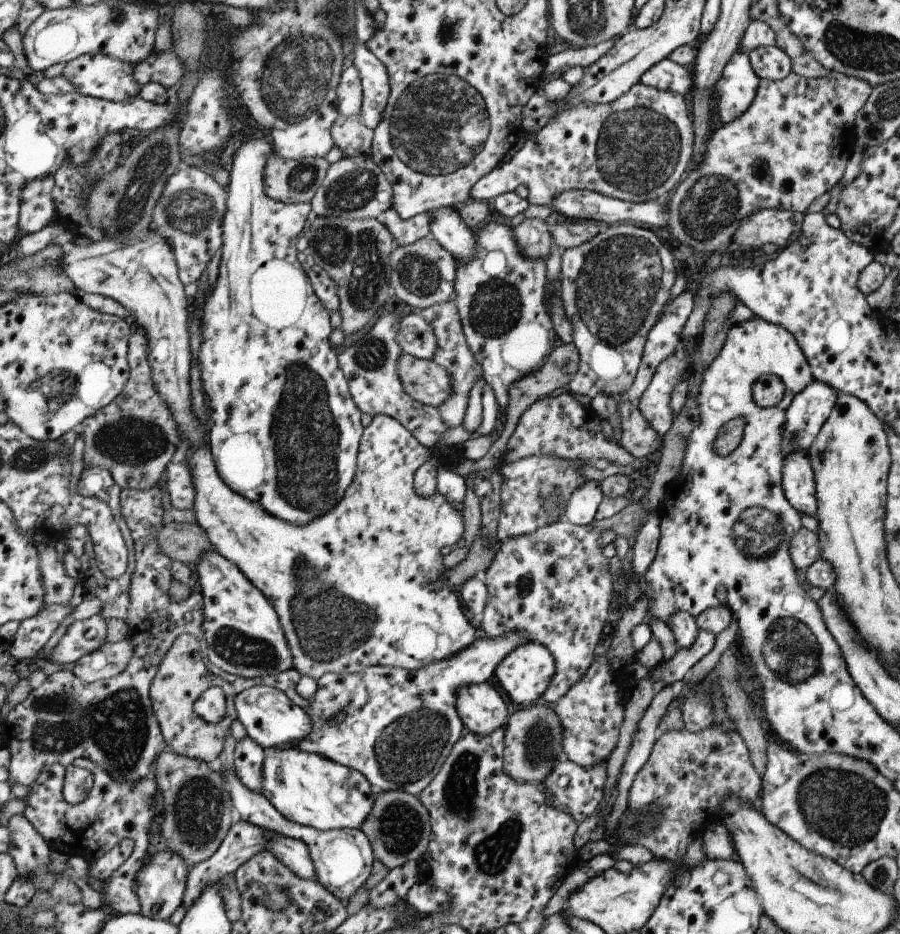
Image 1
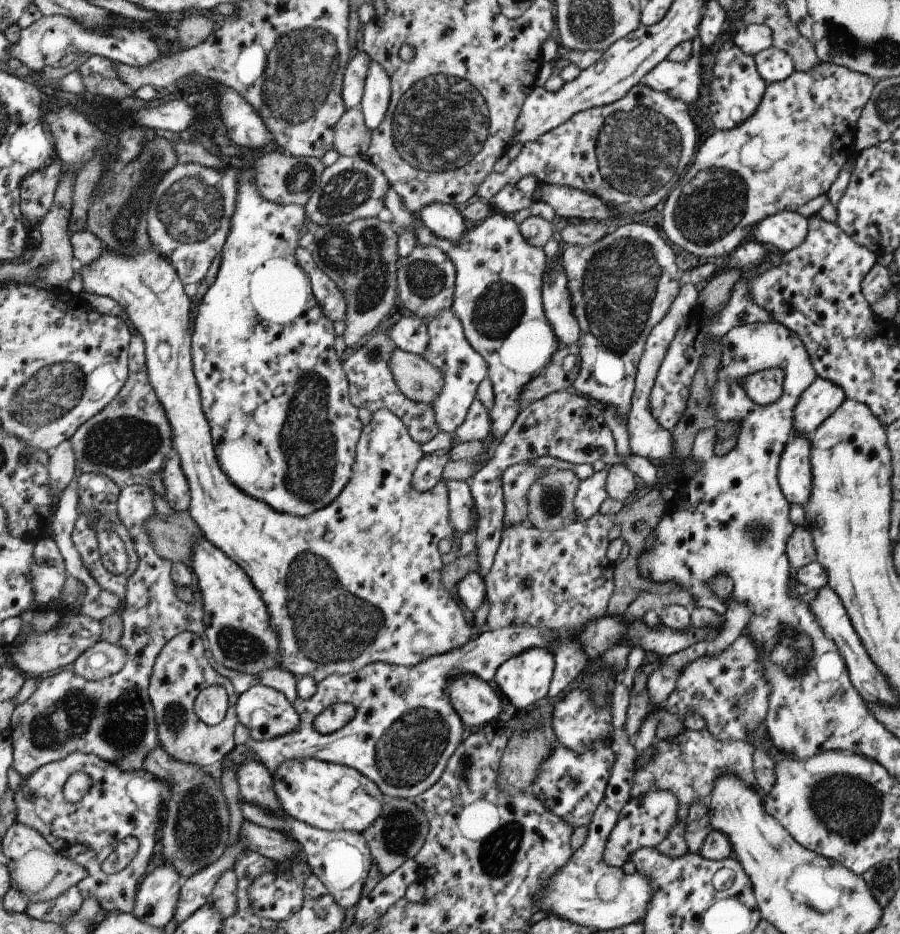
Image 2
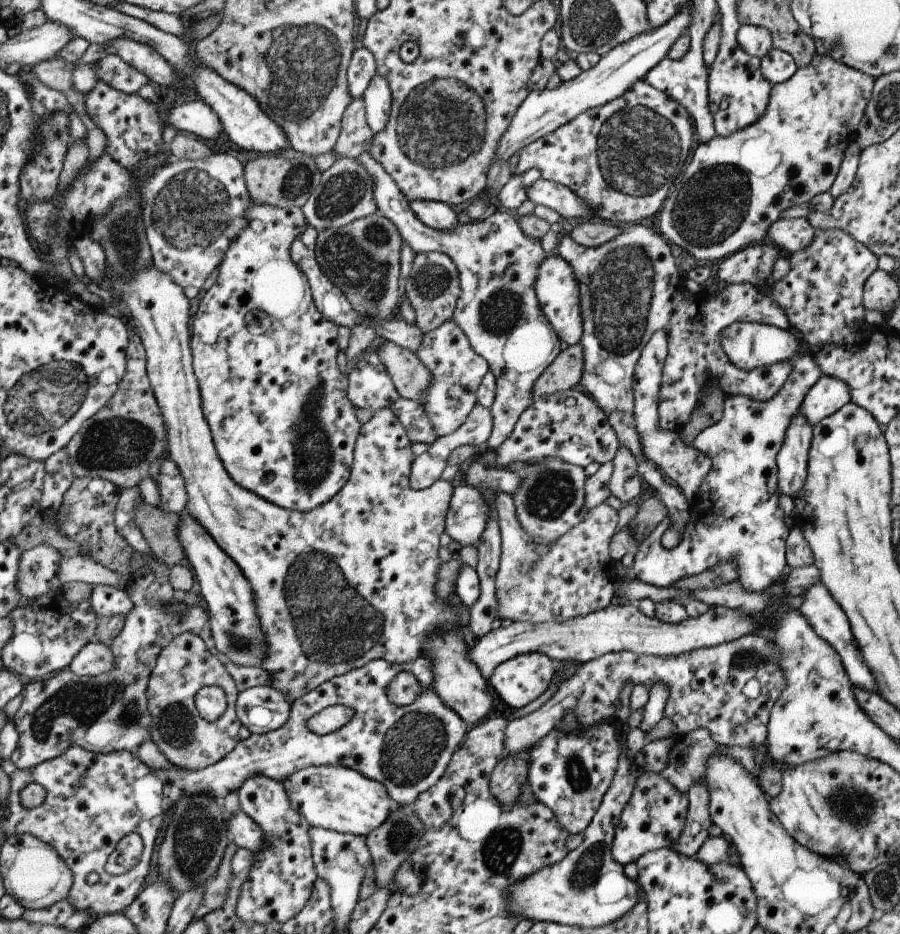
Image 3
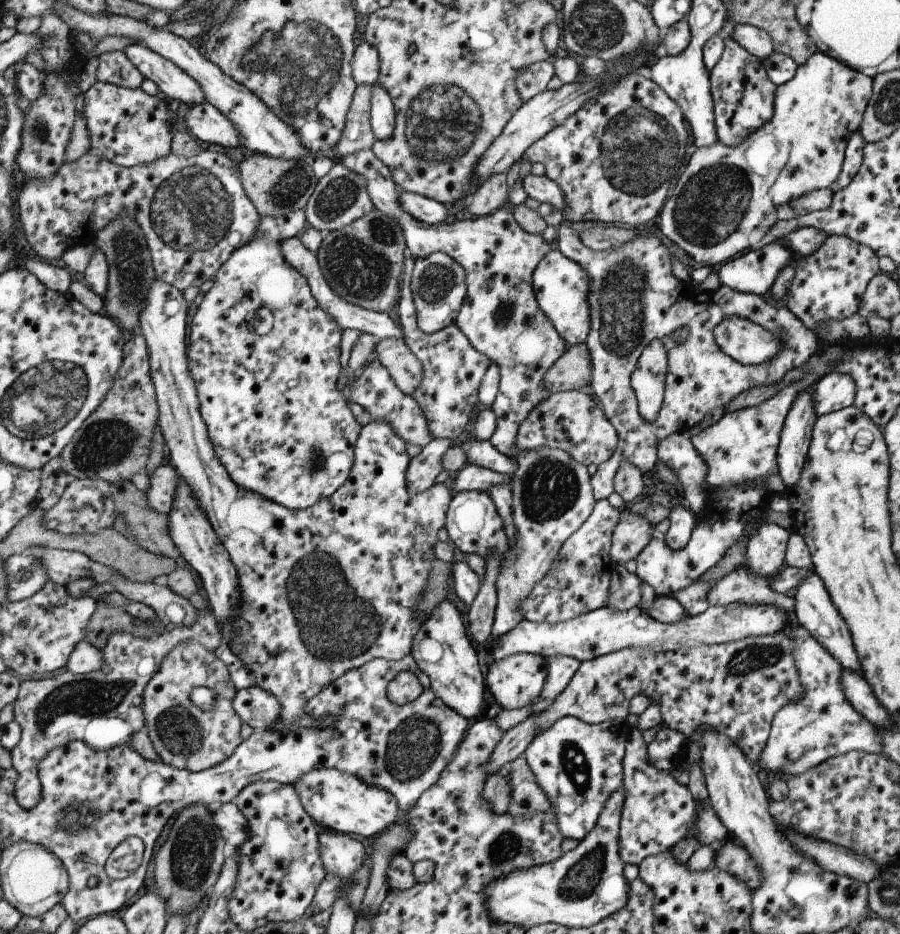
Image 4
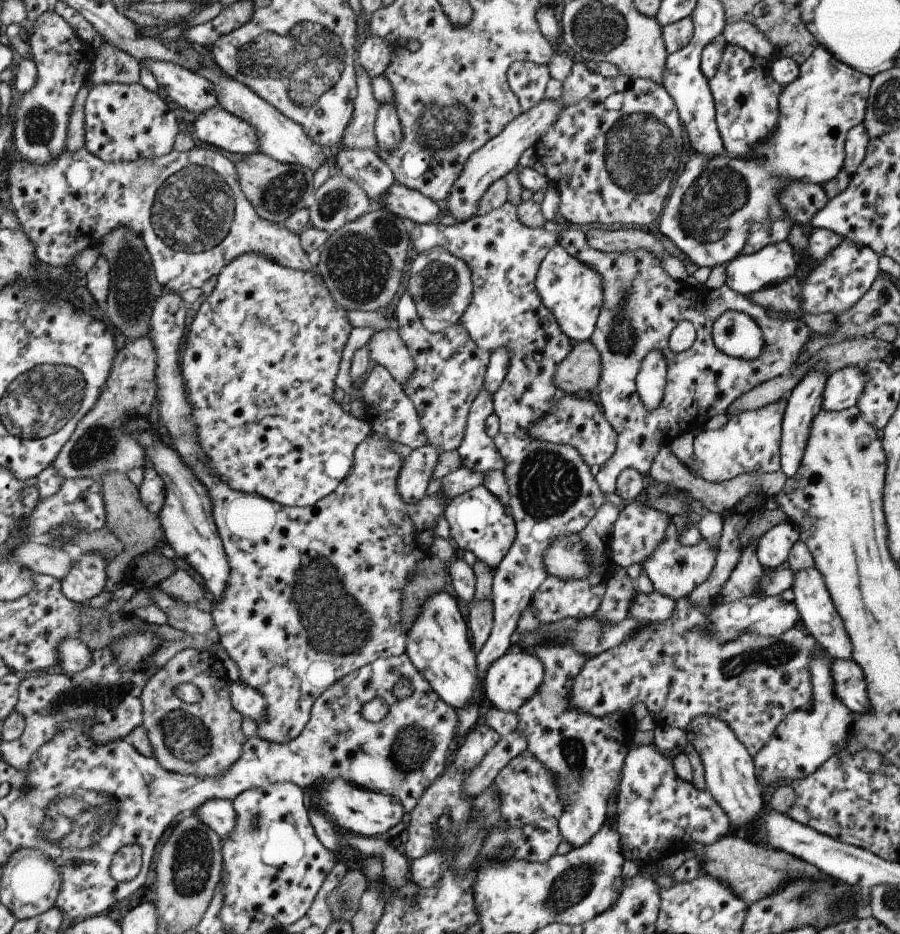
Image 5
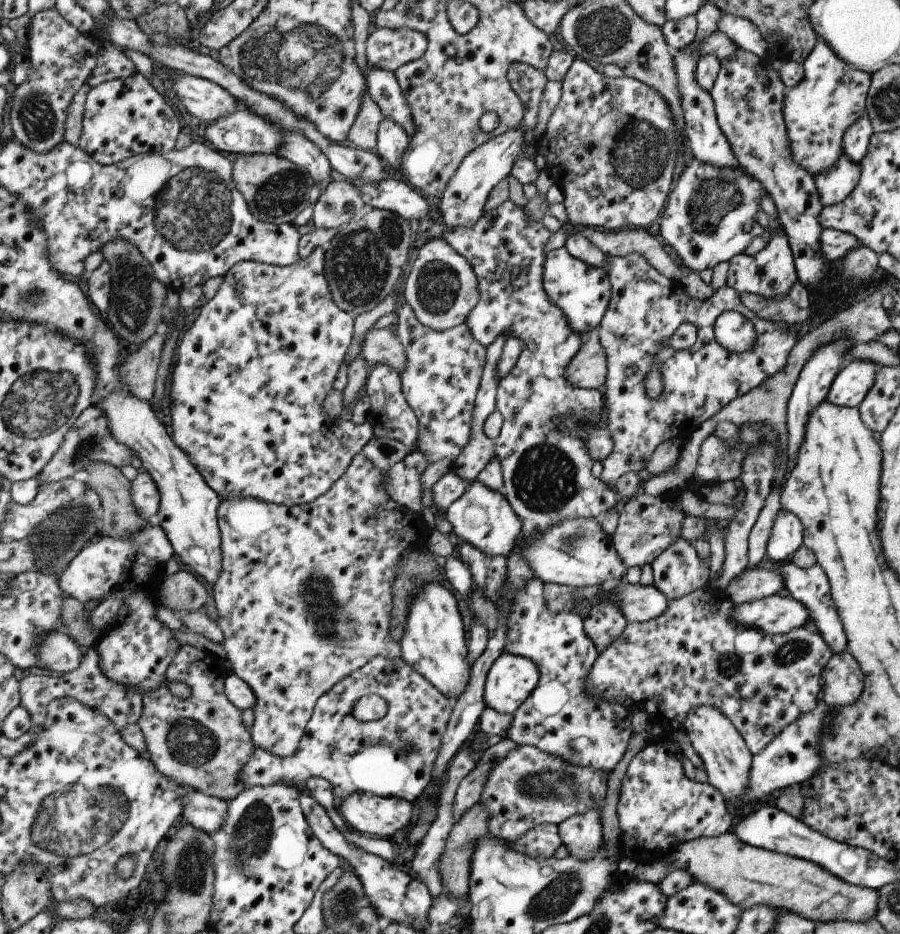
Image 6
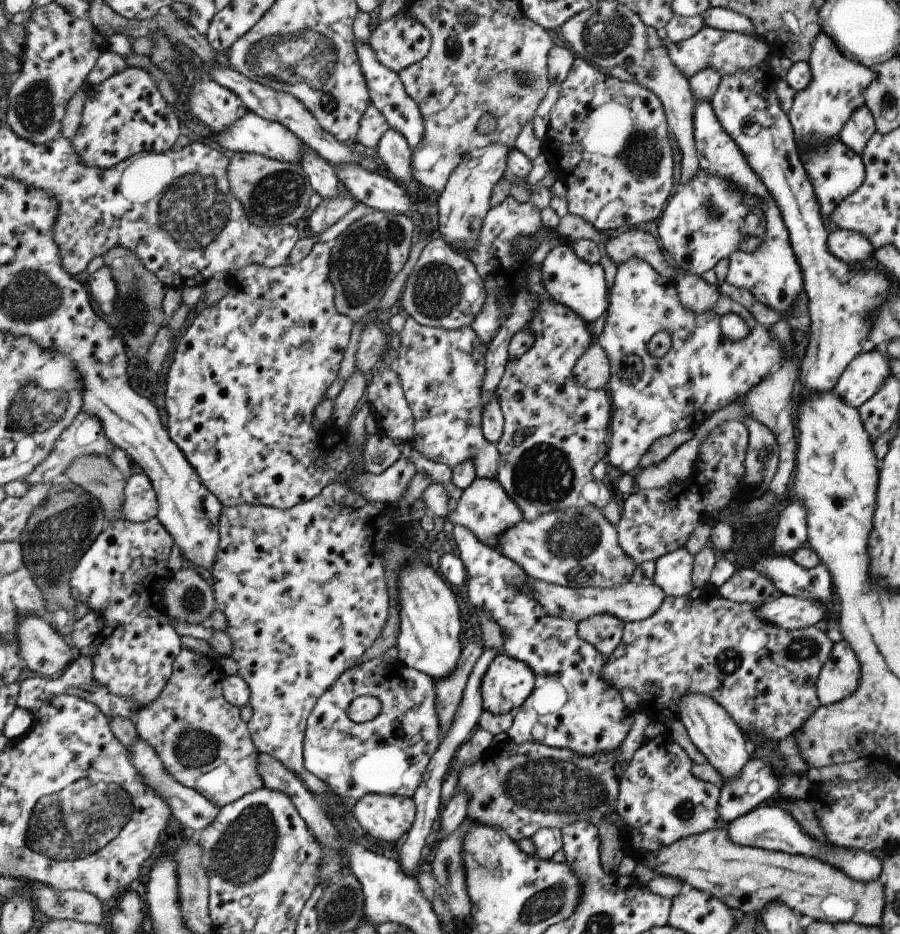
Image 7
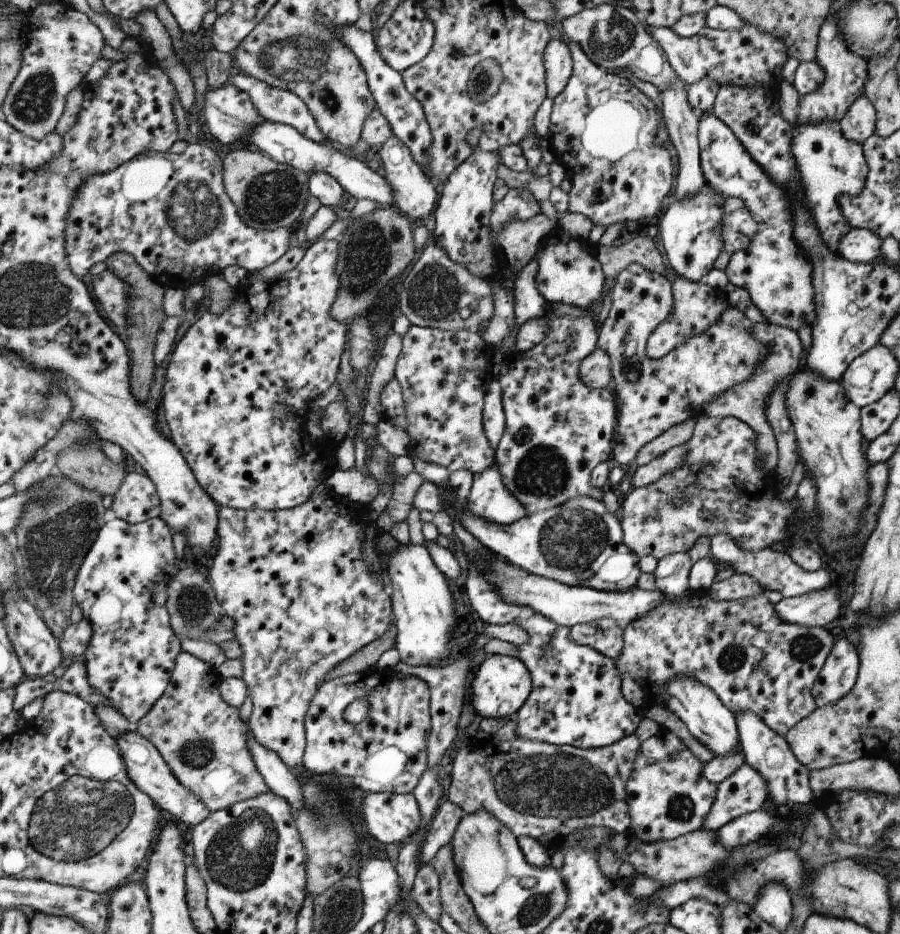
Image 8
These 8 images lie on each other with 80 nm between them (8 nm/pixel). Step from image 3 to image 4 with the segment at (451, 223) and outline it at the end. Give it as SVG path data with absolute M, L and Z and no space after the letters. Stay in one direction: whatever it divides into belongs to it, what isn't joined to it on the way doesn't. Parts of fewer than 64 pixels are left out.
M399 190L397 196L399 196L399 204L401 204L403 212L427 226L441 224L447 218L444 206L435 200L405 192L405 190Z

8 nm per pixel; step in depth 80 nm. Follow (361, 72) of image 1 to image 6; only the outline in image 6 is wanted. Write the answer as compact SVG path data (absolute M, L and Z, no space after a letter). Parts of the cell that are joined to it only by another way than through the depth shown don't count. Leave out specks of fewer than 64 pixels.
M383 116L383 120L377 126L376 146L374 146L379 158L383 158L389 168L397 169L407 146L408 137L405 130L391 118Z

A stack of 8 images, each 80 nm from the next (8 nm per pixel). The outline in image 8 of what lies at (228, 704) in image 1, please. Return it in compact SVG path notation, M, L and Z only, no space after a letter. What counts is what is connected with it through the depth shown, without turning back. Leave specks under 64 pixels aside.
M181 651L175 659L169 684L165 687L163 694L149 712L135 724L136 731L159 751L175 780L185 790L194 794L209 813L270 792L247 750L245 742L247 726L239 719L238 708L223 702L220 697L217 685L220 680L221 676L216 668L210 667L192 654Z

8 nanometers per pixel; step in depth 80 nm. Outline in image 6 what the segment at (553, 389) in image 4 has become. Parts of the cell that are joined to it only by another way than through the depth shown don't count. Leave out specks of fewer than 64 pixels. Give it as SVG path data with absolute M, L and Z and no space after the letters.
M597 327L582 339L579 350L565 366L565 382L581 389L602 389L606 376L606 361L597 340Z

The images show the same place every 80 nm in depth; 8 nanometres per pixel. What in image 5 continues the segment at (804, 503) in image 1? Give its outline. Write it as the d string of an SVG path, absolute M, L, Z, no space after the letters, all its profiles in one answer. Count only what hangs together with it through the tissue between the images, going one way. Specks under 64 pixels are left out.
M809 370L805 376L800 378L799 383L786 398L786 406L783 410L780 426L779 469L787 478L793 477L797 468L799 468L799 464L801 464L801 458L809 436L809 428L811 428L811 420L821 410L821 392L823 392L827 376L828 374L821 372L821 370Z

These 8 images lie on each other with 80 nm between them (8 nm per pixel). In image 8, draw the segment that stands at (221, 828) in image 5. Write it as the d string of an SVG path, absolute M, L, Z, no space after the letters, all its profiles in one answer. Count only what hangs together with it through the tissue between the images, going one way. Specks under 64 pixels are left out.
M129 727L120 735L114 736L113 740L116 742L116 747L125 763L129 780L143 794L153 800L157 807L161 810L167 810L176 822L183 822L183 824L194 827L209 814L205 805L175 780L159 751L146 738L143 738L135 727Z

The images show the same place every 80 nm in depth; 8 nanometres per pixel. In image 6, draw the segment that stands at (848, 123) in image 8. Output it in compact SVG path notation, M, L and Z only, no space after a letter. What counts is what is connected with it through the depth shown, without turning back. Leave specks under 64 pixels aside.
M866 114L859 116L845 132L842 138L842 153L849 162L859 164L867 152L867 146L872 136L872 128Z

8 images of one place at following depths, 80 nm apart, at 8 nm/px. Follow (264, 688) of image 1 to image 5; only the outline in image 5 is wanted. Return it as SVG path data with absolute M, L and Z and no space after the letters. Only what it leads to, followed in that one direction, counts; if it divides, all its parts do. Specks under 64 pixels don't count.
M229 681L229 701L241 718L250 718L256 724L265 718L265 698L244 683Z

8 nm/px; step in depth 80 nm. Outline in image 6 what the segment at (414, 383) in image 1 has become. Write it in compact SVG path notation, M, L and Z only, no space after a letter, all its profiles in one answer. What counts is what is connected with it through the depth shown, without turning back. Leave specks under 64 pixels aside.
M373 328L366 332L364 340L360 343L360 357L368 368L375 365L386 365L393 368L397 374L401 374L407 358L405 350L399 344L396 334L388 328Z

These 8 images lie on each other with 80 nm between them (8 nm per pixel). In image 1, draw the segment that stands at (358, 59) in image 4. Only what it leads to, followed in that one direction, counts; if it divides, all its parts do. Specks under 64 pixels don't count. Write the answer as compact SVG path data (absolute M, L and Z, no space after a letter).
M348 66L342 71L336 88L336 109L339 115L357 115L360 111L362 99L362 86L358 70Z

